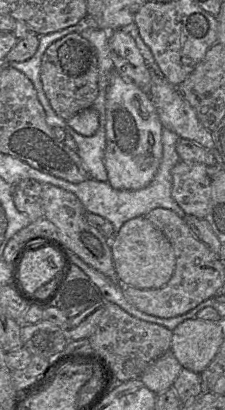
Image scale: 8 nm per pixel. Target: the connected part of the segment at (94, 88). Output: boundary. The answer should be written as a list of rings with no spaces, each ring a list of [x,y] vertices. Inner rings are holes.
[[[78,32],[55,41],[42,56],[41,81],[52,109],[63,120],[68,121],[79,112],[91,108],[99,92],[96,49]]]

